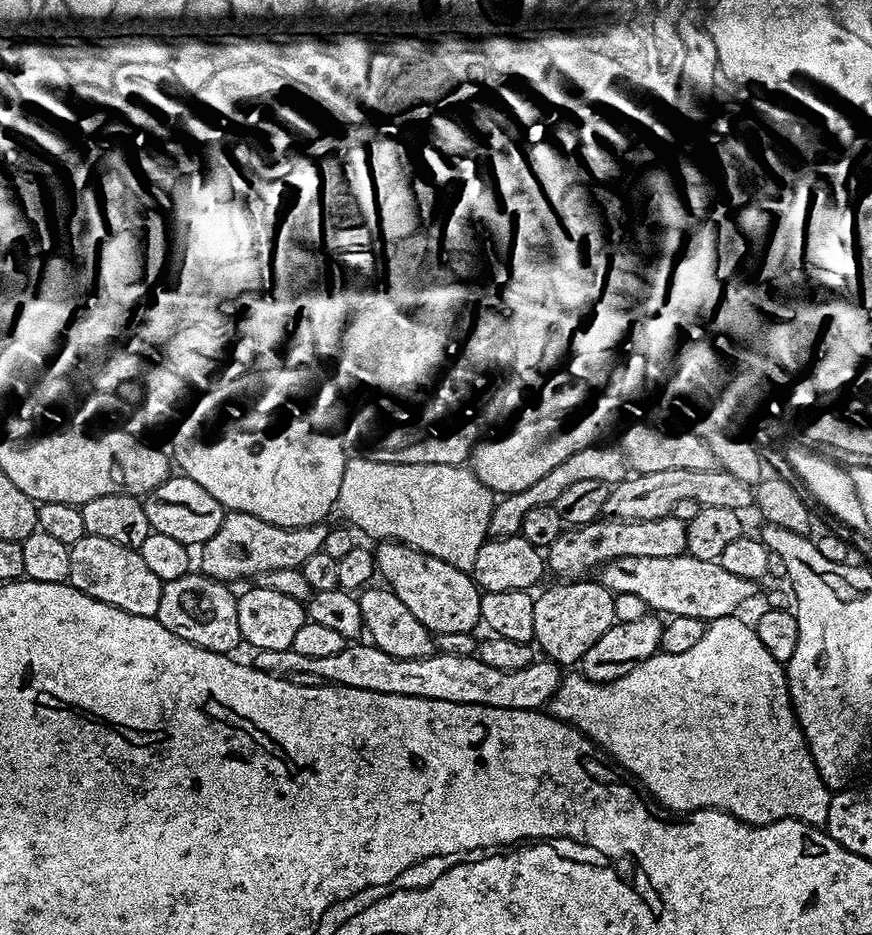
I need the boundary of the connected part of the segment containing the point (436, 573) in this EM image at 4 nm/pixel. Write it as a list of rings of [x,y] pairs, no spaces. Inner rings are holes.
[[[385,540],[377,543],[374,548],[376,558],[376,571],[382,577],[383,583],[391,588],[398,598],[402,598],[402,603],[426,626],[433,634],[462,634],[463,632],[475,633],[480,619],[480,597],[482,595],[471,575],[454,566],[450,562],[442,562],[442,558],[434,558],[434,554],[422,554],[422,550],[414,550],[405,544],[399,544],[396,540]]]

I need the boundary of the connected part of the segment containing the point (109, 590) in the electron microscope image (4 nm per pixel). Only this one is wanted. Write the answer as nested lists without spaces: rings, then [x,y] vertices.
[[[84,535],[70,546],[67,583],[98,602],[106,602],[135,616],[155,616],[164,589],[158,574],[146,567],[137,549],[118,546],[118,542],[110,542],[110,538],[90,535]]]

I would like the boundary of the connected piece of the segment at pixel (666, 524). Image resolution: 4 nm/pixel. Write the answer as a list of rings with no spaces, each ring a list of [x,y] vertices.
[[[674,515],[654,518],[653,520],[614,520],[611,518],[601,518],[592,524],[581,524],[571,530],[565,530],[562,535],[546,550],[546,568],[564,582],[582,580],[589,575],[591,570],[599,569],[601,564],[608,564],[618,558],[674,558],[687,553],[688,543],[686,534],[688,525],[685,521],[678,519]]]

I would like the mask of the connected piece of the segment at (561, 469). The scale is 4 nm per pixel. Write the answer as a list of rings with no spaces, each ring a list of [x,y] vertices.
[[[599,443],[586,446],[582,450],[570,454],[570,458],[566,458],[566,462],[558,462],[558,466],[554,466],[554,470],[550,470],[543,478],[538,478],[538,482],[534,482],[534,486],[526,486],[526,490],[521,492],[501,495],[492,506],[490,526],[488,527],[489,537],[506,538],[517,535],[522,526],[522,518],[526,518],[526,513],[529,510],[534,510],[534,506],[555,504],[557,498],[562,495],[562,490],[574,486],[574,482],[598,480],[598,482],[606,482],[611,486],[629,475],[628,459],[619,446],[600,447]]]

